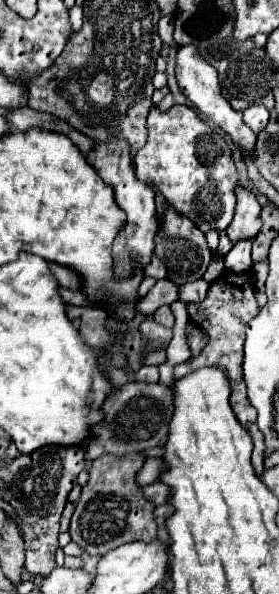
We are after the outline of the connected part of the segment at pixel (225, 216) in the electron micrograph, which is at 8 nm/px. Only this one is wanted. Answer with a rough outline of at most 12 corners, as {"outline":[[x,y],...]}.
{"outline":[[153,106],[137,178],[203,234],[227,230],[239,178],[225,136]]}

